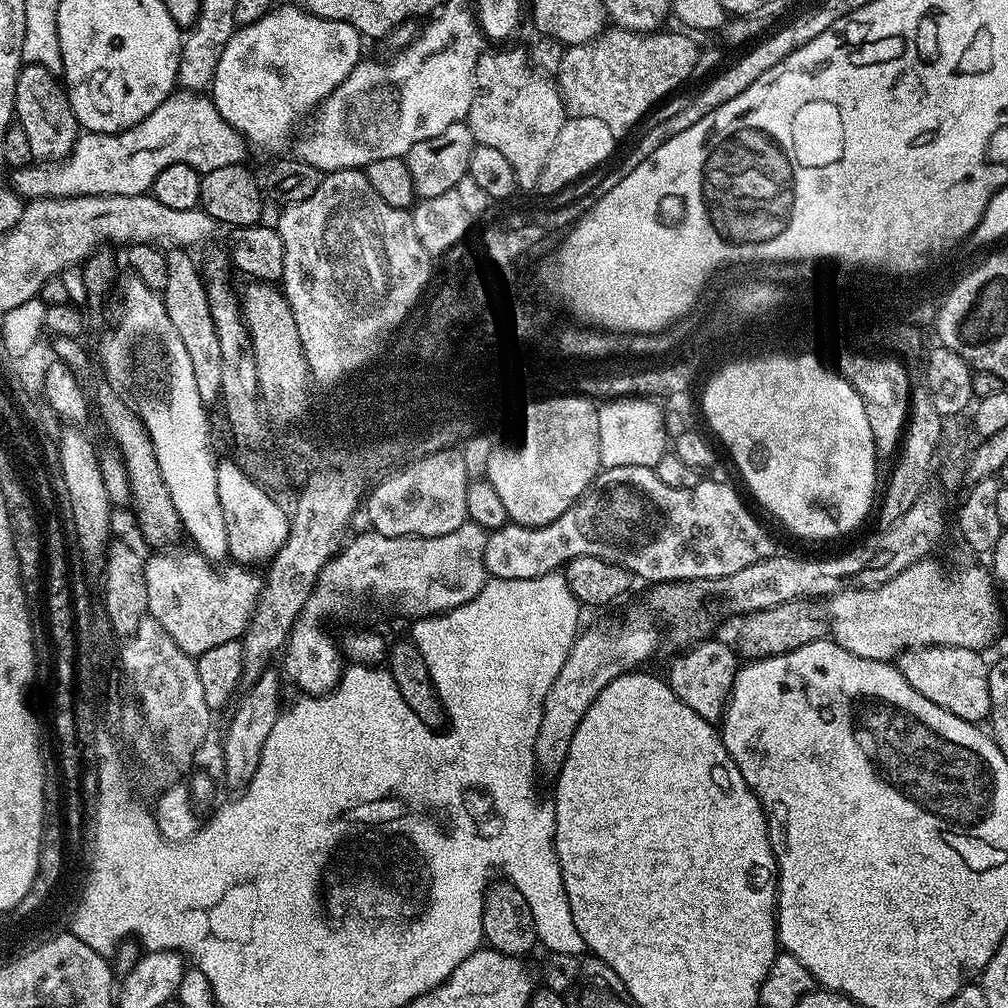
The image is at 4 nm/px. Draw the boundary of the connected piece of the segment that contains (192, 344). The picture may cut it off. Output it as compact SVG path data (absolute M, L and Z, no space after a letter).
M172 250L167 253L166 286L162 293L166 314L178 332L186 354L189 355L194 378L198 382L198 394L206 402L221 399L222 386L222 349L218 346L218 334L214 330L214 318L210 318L210 308L204 290L204 277L198 271L198 264L191 260L184 250Z

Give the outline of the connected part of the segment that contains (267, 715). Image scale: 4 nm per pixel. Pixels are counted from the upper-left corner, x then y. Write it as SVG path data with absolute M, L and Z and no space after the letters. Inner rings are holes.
M265 670L253 684L247 685L244 697L239 697L235 705L236 713L232 716L232 725L224 736L224 776L228 784L235 790L243 790L254 778L258 770L258 762L262 758L262 746L266 738L270 738L270 730L274 730L274 722L280 716L280 684L282 680L272 670Z

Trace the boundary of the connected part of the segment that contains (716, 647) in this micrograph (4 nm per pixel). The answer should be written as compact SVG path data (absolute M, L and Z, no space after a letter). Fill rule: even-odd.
M700 640L669 662L666 679L674 694L678 694L678 698L682 698L682 702L686 702L694 714L716 722L723 717L724 709L728 707L732 682L738 671L736 660L738 661L738 653L723 640Z

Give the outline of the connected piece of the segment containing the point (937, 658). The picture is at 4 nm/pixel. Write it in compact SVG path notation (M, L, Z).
M922 644L903 649L898 656L898 669L902 678L922 694L930 698L942 710L950 710L963 720L984 722L991 711L990 682L988 681L989 661L980 657L974 648L950 646L949 644Z

